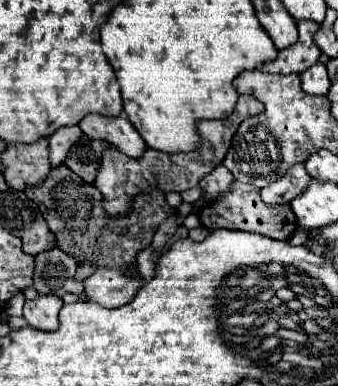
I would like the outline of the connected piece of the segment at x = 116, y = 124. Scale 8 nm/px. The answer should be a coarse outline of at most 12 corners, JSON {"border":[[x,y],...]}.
{"border":[[89,113],[79,127],[129,157],[147,147],[127,117]]}

